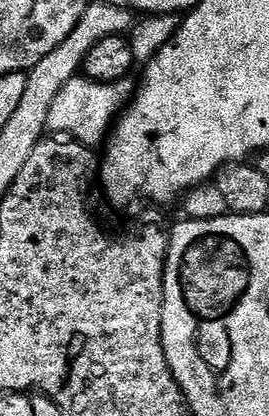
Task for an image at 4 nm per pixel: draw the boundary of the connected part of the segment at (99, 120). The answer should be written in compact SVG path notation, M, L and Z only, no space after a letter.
M84 75L71 78L67 87L63 87L59 95L55 95L55 103L51 103L51 115L47 115L48 132L76 139L80 145L100 146L108 138L115 124L115 118L128 106L134 96L135 85L131 82L132 80L126 79L108 85L91 81Z

